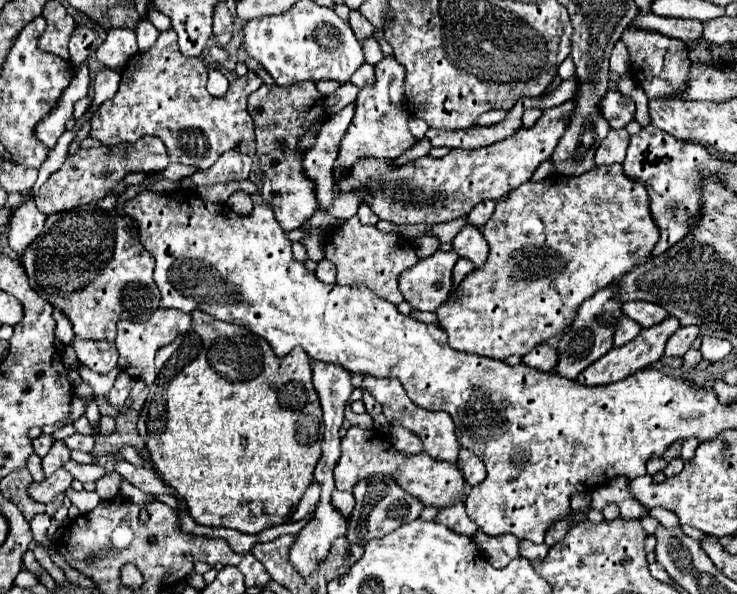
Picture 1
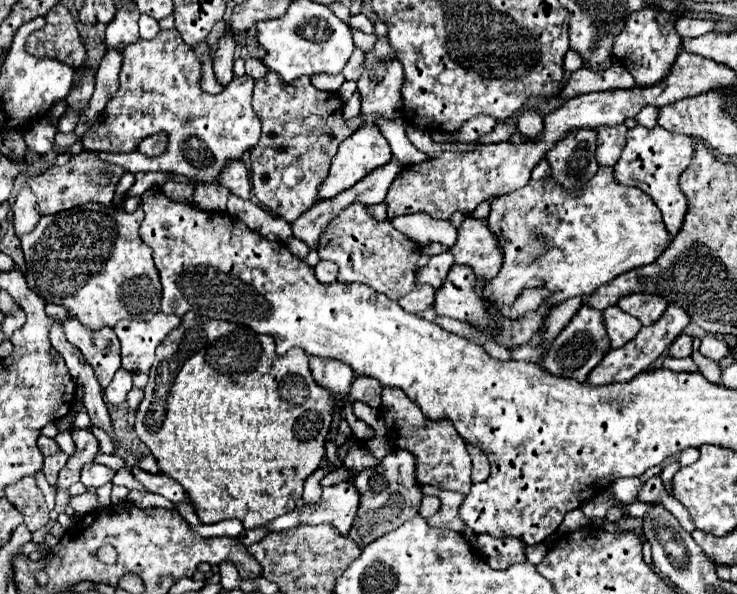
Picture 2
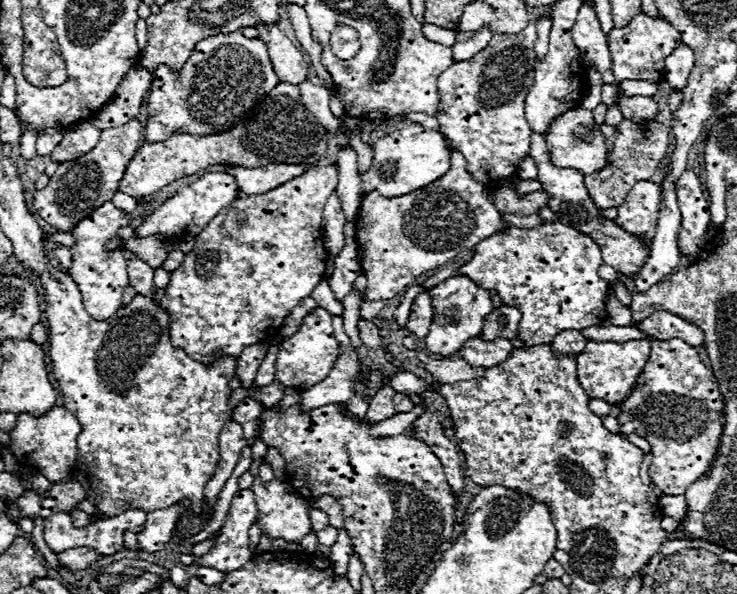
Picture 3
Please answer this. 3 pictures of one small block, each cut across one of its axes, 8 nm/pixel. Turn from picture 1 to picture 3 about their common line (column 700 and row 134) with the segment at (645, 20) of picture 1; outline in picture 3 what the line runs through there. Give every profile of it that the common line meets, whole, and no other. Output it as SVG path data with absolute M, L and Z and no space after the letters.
M30 130L22 132L20 136L20 146L18 146L18 154L26 160L36 158L36 134L32 134Z

